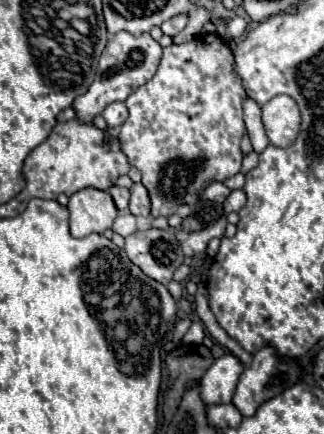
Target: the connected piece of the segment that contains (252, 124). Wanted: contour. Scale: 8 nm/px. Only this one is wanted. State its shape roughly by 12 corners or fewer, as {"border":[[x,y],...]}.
{"border":[[254,99],[244,103],[244,123],[256,153],[268,147],[260,121],[260,107]]}

